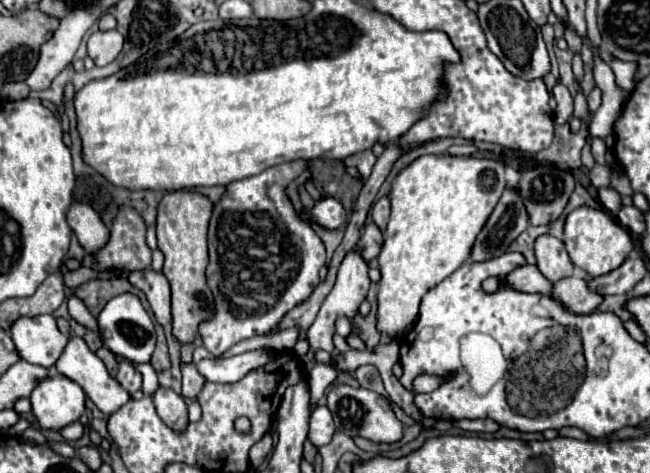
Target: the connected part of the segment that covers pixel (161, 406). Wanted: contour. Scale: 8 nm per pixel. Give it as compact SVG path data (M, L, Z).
M158 387L152 399L154 399L156 413L168 427L180 431L184 429L184 425L188 425L188 409L186 409L186 401L182 395L174 393L172 389Z

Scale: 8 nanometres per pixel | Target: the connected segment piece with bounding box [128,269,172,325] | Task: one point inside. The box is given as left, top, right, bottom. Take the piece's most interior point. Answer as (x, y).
(155, 285)

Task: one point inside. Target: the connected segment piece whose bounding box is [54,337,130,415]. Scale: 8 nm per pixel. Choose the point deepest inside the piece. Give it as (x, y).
(78, 363)

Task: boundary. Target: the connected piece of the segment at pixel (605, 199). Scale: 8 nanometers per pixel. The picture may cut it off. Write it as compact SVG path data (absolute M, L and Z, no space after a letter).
M610 187L598 189L598 199L602 201L602 205L604 205L610 213L616 213L616 209L620 207L620 195L618 195L614 189L610 189Z

